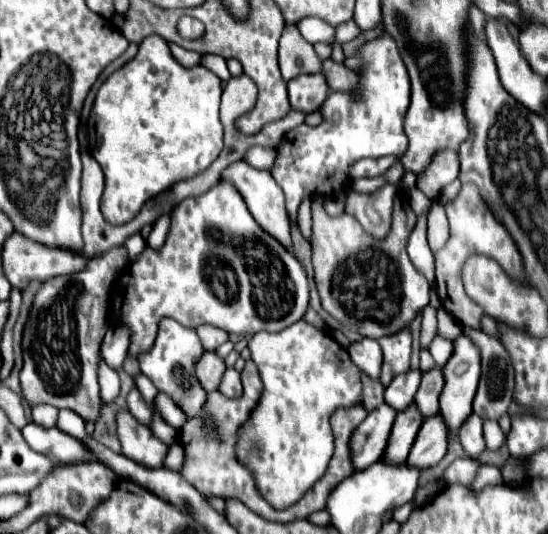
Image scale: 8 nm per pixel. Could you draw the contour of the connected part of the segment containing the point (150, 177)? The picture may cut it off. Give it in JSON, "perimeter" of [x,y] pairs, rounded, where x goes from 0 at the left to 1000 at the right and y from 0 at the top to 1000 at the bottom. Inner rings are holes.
{"perimeter":[[[288,66],[266,69],[255,81],[252,103],[182,159],[161,223],[161,283],[190,320],[182,395],[197,418],[226,421],[241,414],[270,373],[387,309],[405,283],[405,230],[398,219],[401,178],[401,148],[387,133],[369,122],[336,129],[314,107],[307,81]]]}

